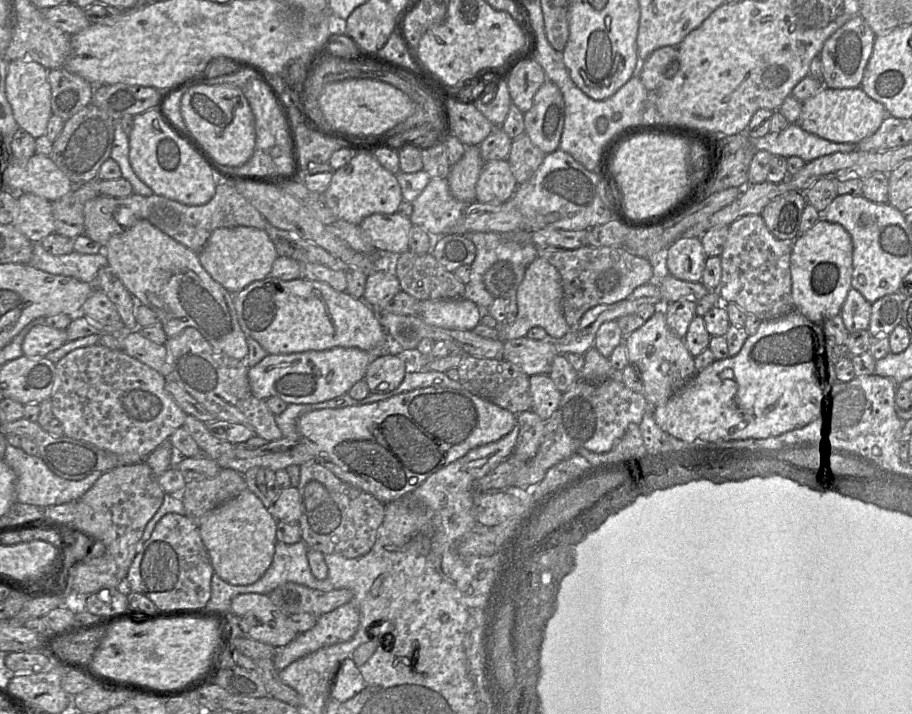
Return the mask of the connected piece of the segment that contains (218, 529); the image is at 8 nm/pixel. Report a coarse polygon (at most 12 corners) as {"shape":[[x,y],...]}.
{"shape":[[248,488],[197,523],[214,572],[253,584],[277,520]]}

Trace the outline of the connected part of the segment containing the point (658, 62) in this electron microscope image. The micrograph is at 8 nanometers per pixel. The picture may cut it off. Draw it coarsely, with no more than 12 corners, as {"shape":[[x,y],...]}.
{"shape":[[677,46],[656,49],[642,63],[641,82],[656,90],[665,69],[678,59]]}

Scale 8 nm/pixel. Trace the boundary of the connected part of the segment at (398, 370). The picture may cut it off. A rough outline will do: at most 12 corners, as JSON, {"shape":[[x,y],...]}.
{"shape":[[404,351],[378,357],[364,376],[371,393],[395,390]]}

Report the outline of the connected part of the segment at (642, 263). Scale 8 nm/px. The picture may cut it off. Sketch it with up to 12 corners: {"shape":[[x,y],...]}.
{"shape":[[540,247],[569,328],[653,278],[624,247]]}

